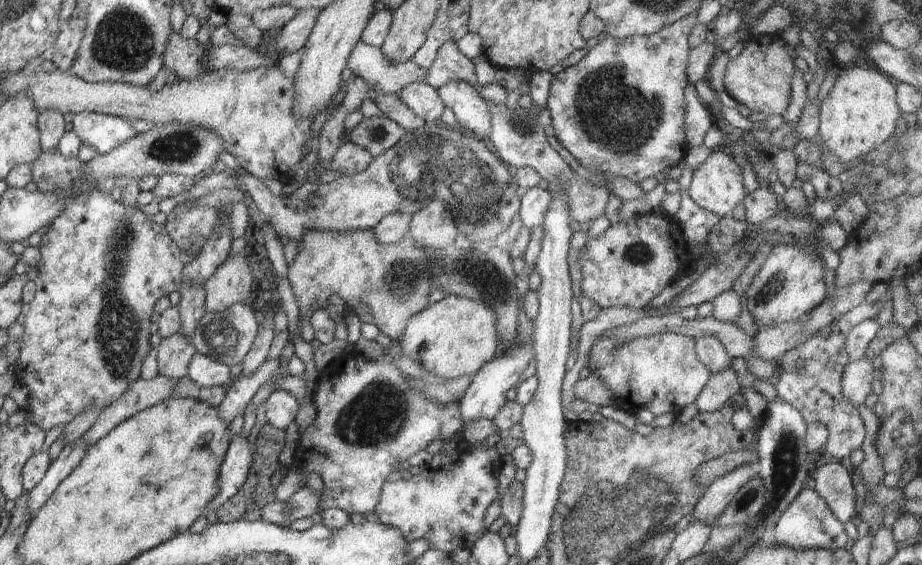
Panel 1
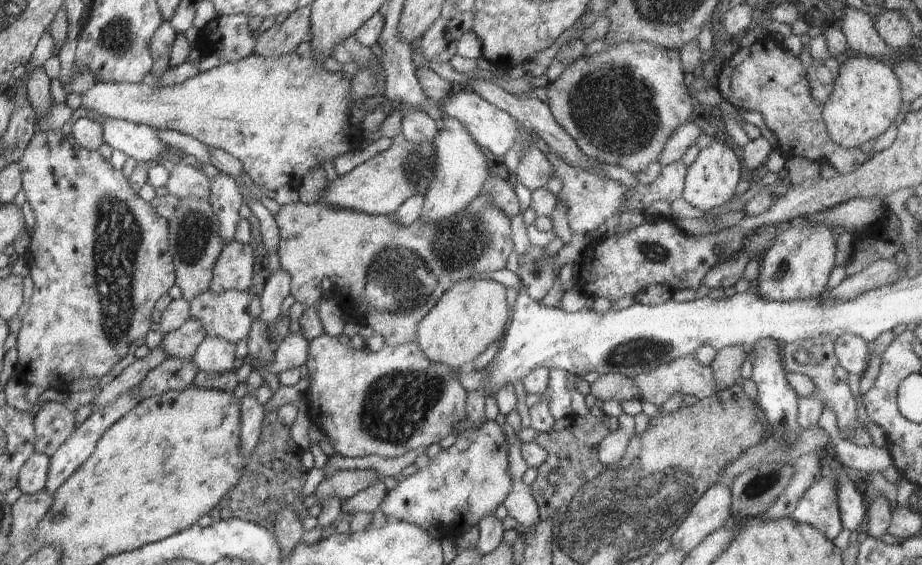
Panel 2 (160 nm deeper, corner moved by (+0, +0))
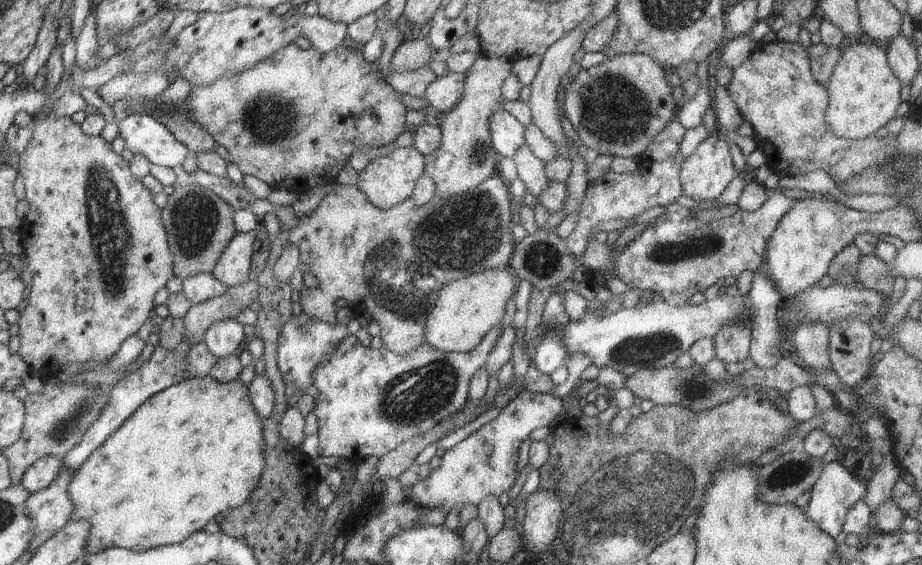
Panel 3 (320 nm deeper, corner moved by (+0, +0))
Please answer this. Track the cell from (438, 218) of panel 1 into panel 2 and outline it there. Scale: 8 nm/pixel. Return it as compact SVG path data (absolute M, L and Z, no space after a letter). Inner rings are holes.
M445 116L439 120L439 127L440 130L433 139L434 152L436 152L434 176L430 180L430 188L425 195L420 214L424 222L432 222L432 224L450 220L452 216L462 211L466 212L472 200L484 191L491 160L490 155L470 136L466 126L462 126L462 122L458 122L456 118Z

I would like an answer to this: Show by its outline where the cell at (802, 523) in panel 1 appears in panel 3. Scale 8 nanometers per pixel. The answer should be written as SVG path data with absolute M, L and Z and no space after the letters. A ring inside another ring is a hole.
M839 461L830 462L822 470L818 481L810 492L810 500L804 514L814 522L820 530L826 532L832 539L836 539L843 532L843 525L848 515L848 510L863 501L867 492L867 484L859 480L847 470Z

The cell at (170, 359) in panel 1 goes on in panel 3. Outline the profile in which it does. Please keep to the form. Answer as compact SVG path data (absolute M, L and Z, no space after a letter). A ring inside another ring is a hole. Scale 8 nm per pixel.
M248 279L238 286L228 287L228 292L208 302L192 304L184 316L183 340L188 344L200 344L206 330L214 324L246 310L258 296L258 283Z

